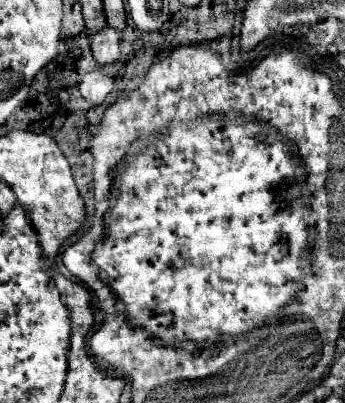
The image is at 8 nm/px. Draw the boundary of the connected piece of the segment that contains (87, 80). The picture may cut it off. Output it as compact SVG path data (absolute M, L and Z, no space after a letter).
M92 70L92 72L84 74L84 78L80 82L82 98L86 98L94 106L102 104L106 100L106 96L112 92L112 88L114 88L114 80L100 70Z

